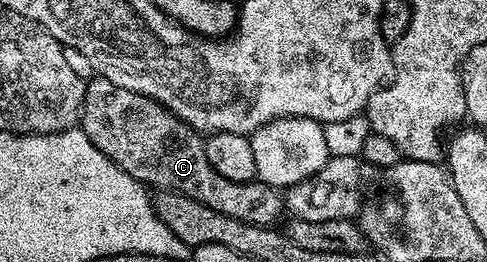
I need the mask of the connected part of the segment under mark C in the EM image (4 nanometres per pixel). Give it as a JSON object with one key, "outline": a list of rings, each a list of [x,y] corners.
{"outline":[[[90,79],[85,86],[85,101],[81,107],[79,127],[103,155],[115,162],[115,166],[119,166],[127,174],[131,174],[131,178],[150,189],[178,192],[187,198],[195,198],[195,202],[203,202],[203,206],[211,206],[211,210],[219,210],[219,214],[227,214],[227,218],[239,218],[239,222],[251,222],[264,228],[276,225],[281,212],[283,216],[283,196],[278,189],[259,179],[231,182],[231,178],[223,178],[223,174],[219,174],[219,170],[215,170],[215,166],[207,162],[202,133],[196,132],[172,110],[150,96],[123,90],[123,86],[115,86],[115,82],[110,80]]]}

